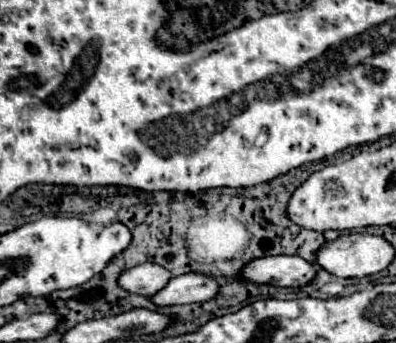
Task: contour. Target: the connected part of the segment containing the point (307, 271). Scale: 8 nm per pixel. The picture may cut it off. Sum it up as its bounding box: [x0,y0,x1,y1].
[242,256,316,288]

